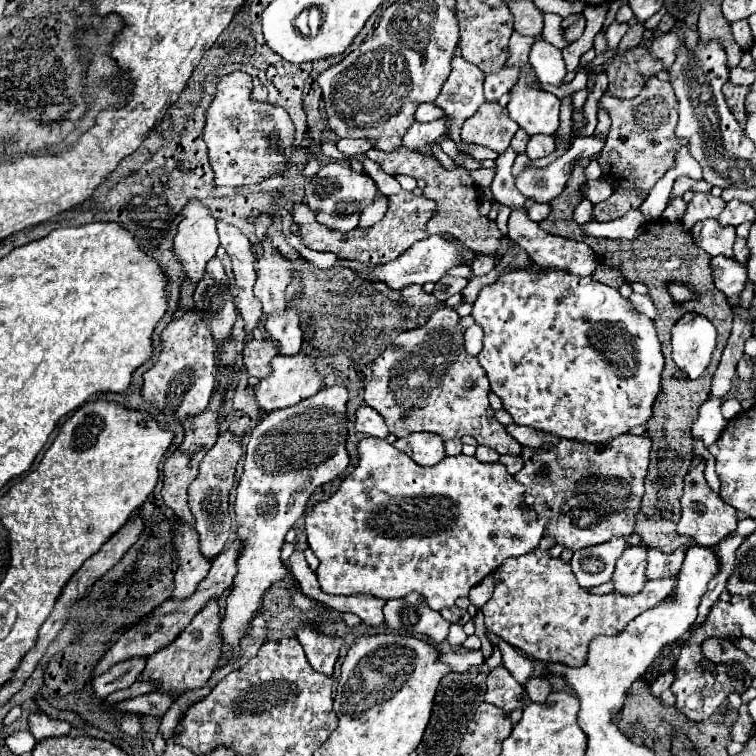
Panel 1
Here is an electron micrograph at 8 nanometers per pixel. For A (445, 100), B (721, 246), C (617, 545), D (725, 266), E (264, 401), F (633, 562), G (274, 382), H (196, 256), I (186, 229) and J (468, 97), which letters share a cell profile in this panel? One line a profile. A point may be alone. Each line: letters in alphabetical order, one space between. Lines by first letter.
A J
B
C
D
E G
F
H I

